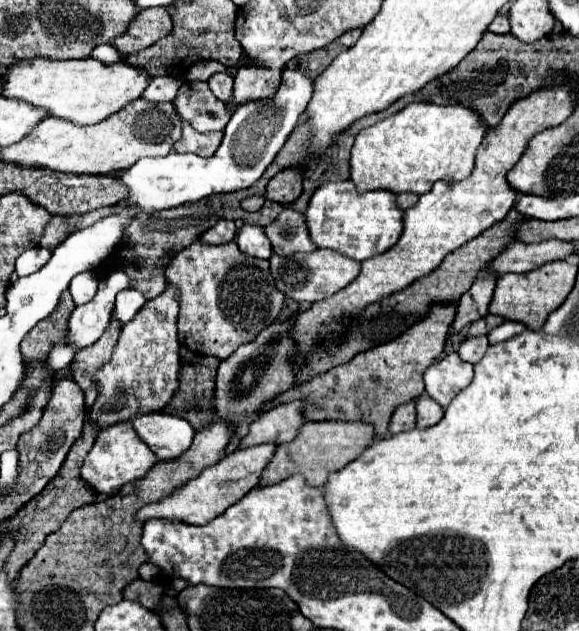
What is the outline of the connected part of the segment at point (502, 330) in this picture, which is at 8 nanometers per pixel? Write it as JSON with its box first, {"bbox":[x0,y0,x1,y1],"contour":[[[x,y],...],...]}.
{"bbox":[488,321,524,345],"contour":[[[504,321],[502,325],[498,325],[496,329],[492,329],[492,331],[488,333],[488,339],[490,339],[490,343],[494,345],[494,343],[502,343],[502,341],[506,341],[506,339],[522,333],[522,331],[524,331],[524,325],[522,325],[522,323]]]}

